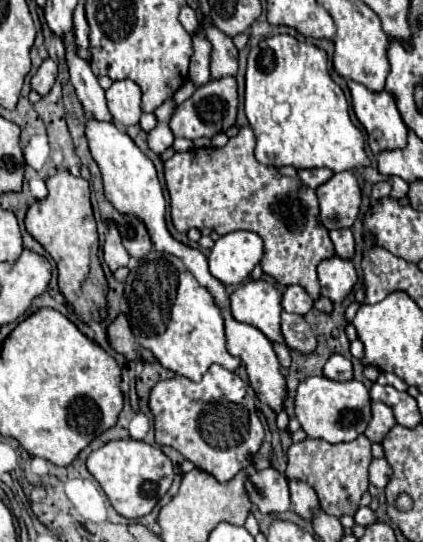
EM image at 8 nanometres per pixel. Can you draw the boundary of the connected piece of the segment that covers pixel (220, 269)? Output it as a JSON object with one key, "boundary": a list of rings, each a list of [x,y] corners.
{"boundary":[[[230,232],[216,240],[208,256],[210,274],[222,284],[240,284],[262,258],[262,238],[254,232]]]}

